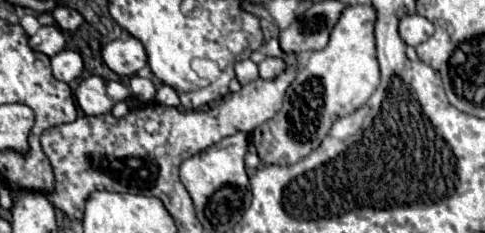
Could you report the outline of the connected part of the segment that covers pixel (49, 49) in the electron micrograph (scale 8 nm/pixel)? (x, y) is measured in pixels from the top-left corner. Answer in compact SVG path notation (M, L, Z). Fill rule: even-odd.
M49 25L49 27L41 27L33 37L29 37L29 47L33 51L45 53L47 57L53 57L59 51L63 51L65 39L55 25Z

